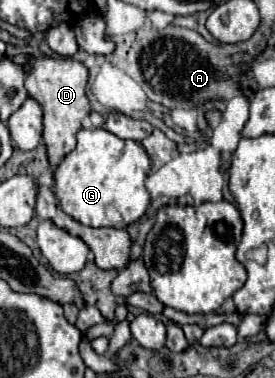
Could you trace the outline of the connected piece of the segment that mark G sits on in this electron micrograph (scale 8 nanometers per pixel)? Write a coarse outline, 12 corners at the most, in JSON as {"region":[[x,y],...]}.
{"region":[[105,129],[77,133],[55,195],[87,227],[151,205],[151,159]]}

